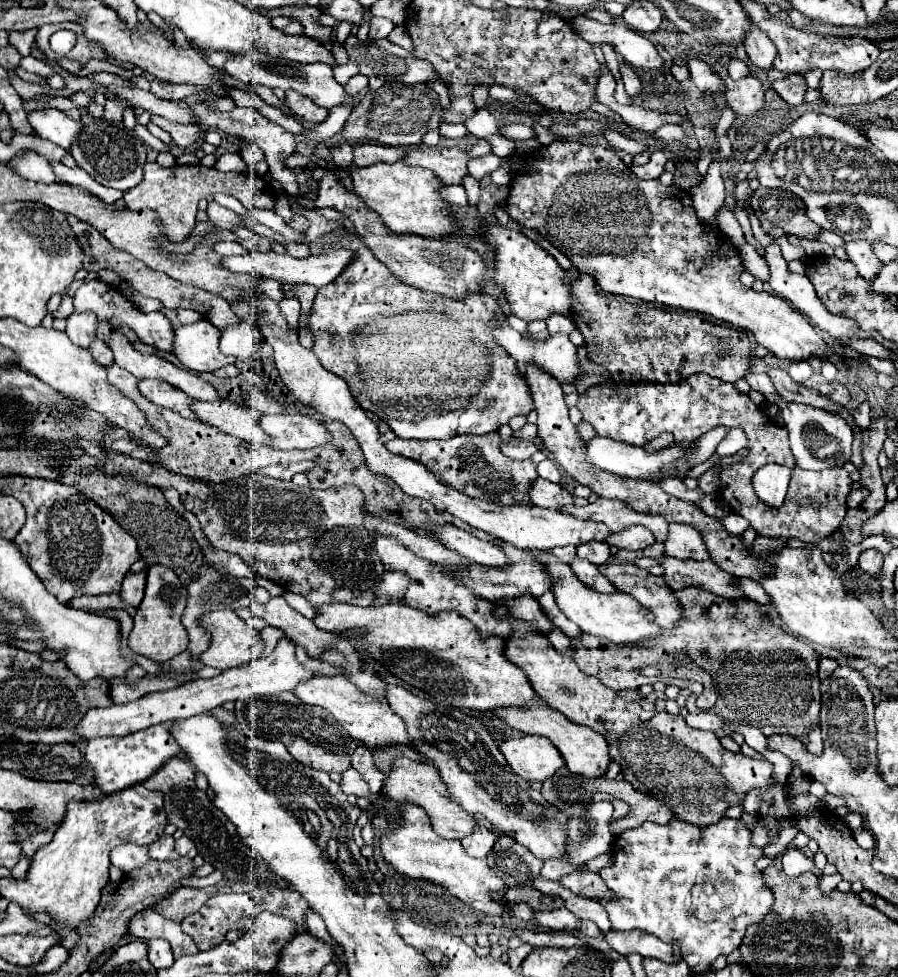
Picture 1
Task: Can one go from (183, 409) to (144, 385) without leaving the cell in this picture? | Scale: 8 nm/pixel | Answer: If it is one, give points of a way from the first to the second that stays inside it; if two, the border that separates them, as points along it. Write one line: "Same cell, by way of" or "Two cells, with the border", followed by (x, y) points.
Same cell, by way of (179, 403), (162, 397), (155, 389)

